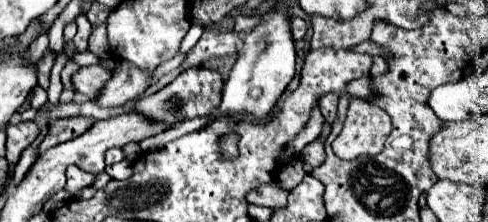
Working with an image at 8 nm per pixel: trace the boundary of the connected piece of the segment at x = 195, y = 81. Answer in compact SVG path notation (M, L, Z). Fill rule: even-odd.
M196 67L196 69L188 69L188 71L180 73L170 85L166 85L158 93L138 99L136 111L146 115L152 121L162 121L162 123L168 123L174 127L186 119L210 115L220 105L220 99L222 99L222 77L220 77L220 73L204 69L204 67Z

